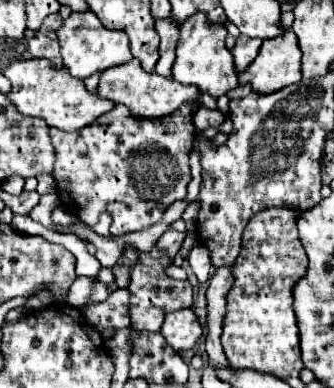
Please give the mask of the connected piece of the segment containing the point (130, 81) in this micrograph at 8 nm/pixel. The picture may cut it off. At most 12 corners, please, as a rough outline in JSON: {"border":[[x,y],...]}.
{"border":[[134,62],[102,72],[96,94],[134,118],[198,102],[194,86]]}

